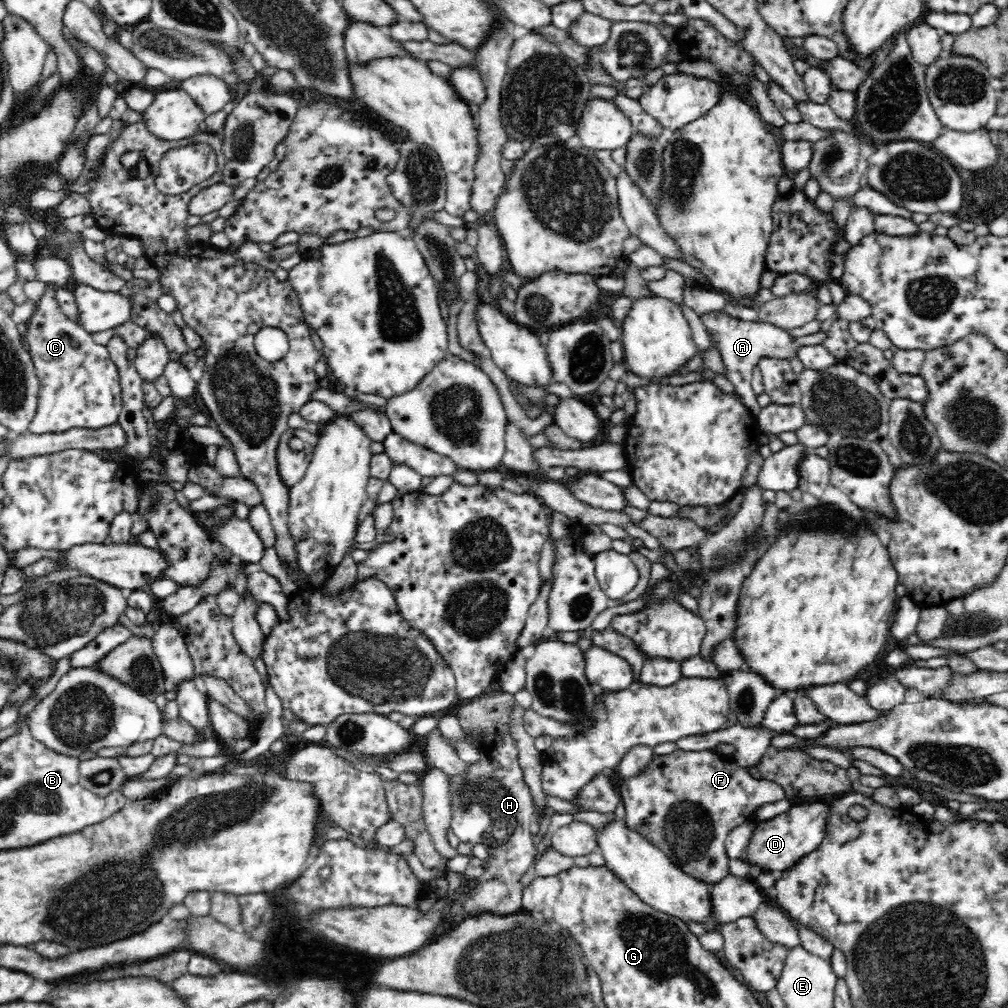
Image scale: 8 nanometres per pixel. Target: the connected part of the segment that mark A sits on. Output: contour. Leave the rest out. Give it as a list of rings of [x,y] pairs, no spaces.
[[[712,310],[706,314],[698,314],[704,330],[710,338],[712,346],[722,357],[722,362],[726,366],[726,378],[735,386],[735,390],[750,412],[755,416],[760,412],[760,405],[756,400],[757,395],[752,390],[750,381],[752,380],[752,368],[760,363],[762,358],[791,359],[797,357],[797,349],[793,345],[793,336],[779,326],[774,326],[770,322],[740,320],[735,316],[730,316],[723,310]]]

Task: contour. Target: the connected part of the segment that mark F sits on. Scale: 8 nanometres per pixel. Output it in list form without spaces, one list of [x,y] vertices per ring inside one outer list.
[[[678,748],[671,754],[655,754],[638,776],[622,779],[619,794],[625,806],[626,824],[654,846],[661,847],[682,872],[709,886],[728,876],[730,858],[724,849],[728,834],[742,823],[750,822],[751,815],[763,804],[787,798],[784,788],[777,782],[753,778],[748,769],[714,750],[687,751]]]

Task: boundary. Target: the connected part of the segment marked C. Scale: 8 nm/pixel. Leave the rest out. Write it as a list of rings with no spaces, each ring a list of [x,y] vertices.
[[[45,284],[41,296],[31,319],[27,323],[25,332],[26,349],[32,356],[37,367],[38,378],[41,379],[40,405],[37,414],[30,423],[31,433],[59,433],[72,427],[104,428],[118,423],[123,407],[123,390],[119,377],[119,370],[112,359],[106,346],[96,344],[93,336],[75,324],[75,320],[67,317],[60,306],[56,305],[56,292],[59,286]]]

